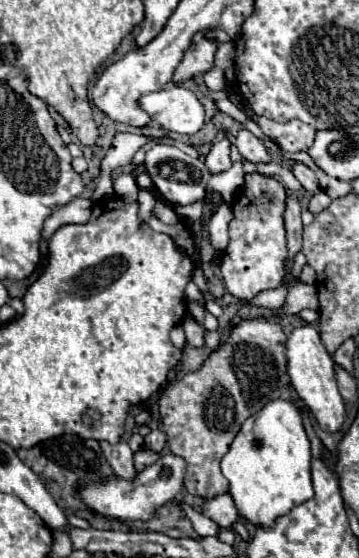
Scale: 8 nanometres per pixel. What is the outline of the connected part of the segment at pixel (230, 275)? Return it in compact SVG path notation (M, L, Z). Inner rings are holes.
M245 174L245 184L239 196L233 200L233 220L229 222L229 246L223 254L221 276L225 288L239 300L249 300L263 290L279 288L285 274L285 212L287 192L283 182L273 176L263 174Z

